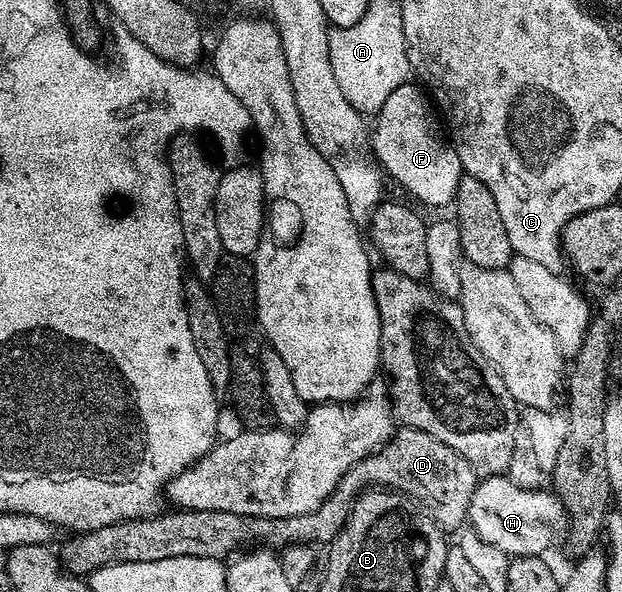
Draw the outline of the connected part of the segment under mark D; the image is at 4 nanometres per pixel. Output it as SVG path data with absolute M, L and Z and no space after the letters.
M403 426L402 428L396 429L395 433L391 435L391 438L387 443L379 449L374 450L369 456L365 456L357 464L353 464L353 468L349 468L349 472L345 472L345 476L339 482L339 487L335 489L335 492L329 495L325 501L312 512L312 514L302 514L301 516L289 516L288 518L249 518L246 519L242 514L234 514L233 512L221 512L220 510L180 510L176 509L175 514L166 514L166 512L160 512L150 518L130 518L129 520L121 520L117 524L105 524L101 528L96 530L85 530L82 532L75 532L70 535L71 538L63 547L58 547L57 553L59 555L59 561L63 563L64 570L69 574L77 574L80 576L90 576L93 571L97 568L105 568L109 564L125 564L126 562L152 562L153 560L169 560L170 558L176 558L177 556L201 556L202 558L218 558L220 560L226 559L228 556L234 555L247 541L259 542L260 547L266 548L272 552L282 552L287 549L288 546L301 546L304 544L330 544L332 540L341 532L341 528L347 523L347 516L349 513L349 507L352 502L355 501L357 495L364 488L370 487L374 484L379 488L386 488L388 490L398 490L400 494L406 494L408 498L414 498L436 522L439 523L440 530L444 532L452 532L459 525L464 525L467 522L467 512L469 510L469 504L473 500L473 492L477 485L477 475L475 469L469 464L469 460L465 460L465 456L461 456L461 452L453 452L453 448L449 448L449 444L441 444L441 440L437 440L437 436L429 436L429 432L421 432L420 430L414 430L411 426Z

